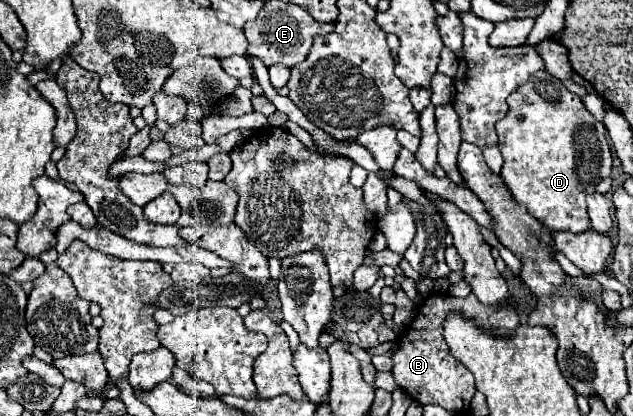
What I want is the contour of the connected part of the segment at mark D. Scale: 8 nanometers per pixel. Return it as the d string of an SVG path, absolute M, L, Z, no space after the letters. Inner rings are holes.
M546 70L534 72L528 84L522 84L512 96L508 96L508 114L500 122L496 122L498 132L498 148L504 156L504 166L500 176L510 188L516 202L524 204L532 216L536 216L542 224L546 224L552 232L570 230L574 234L590 228L588 212L586 212L586 196L594 192L596 184L610 176L612 170L612 154L606 140L606 128L598 122L582 104L582 100L568 92L564 84L550 76Z

